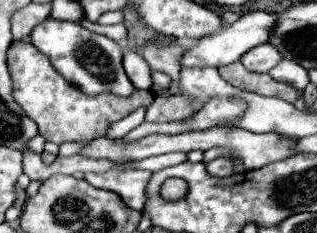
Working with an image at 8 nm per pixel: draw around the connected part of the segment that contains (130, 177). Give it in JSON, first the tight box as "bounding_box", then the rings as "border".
{"bounding_box":[85,168,152,210],"border":[[[118,168],[104,174],[86,173],[85,180],[102,190],[116,192],[128,206],[142,210],[146,204],[146,184],[150,182],[152,172],[147,170],[126,170]]]}

